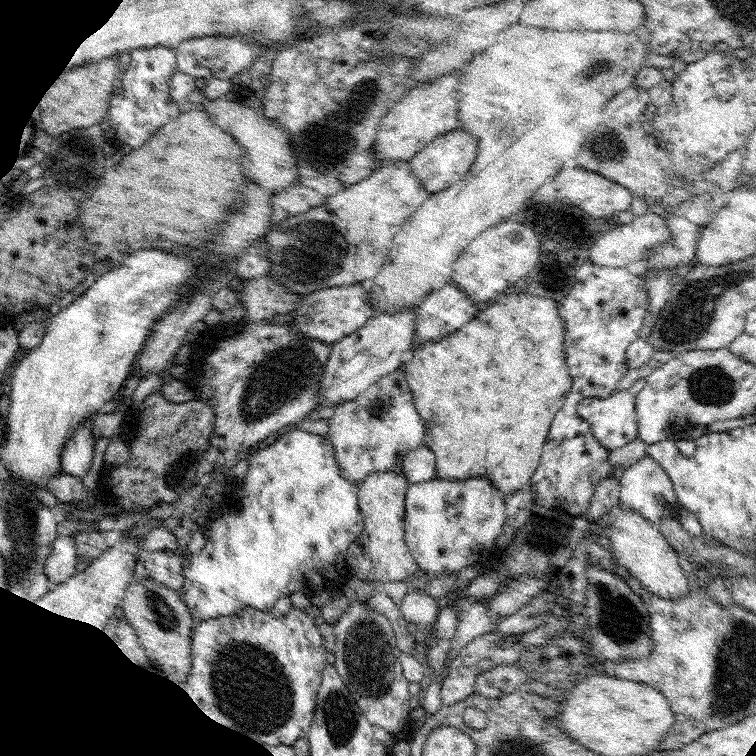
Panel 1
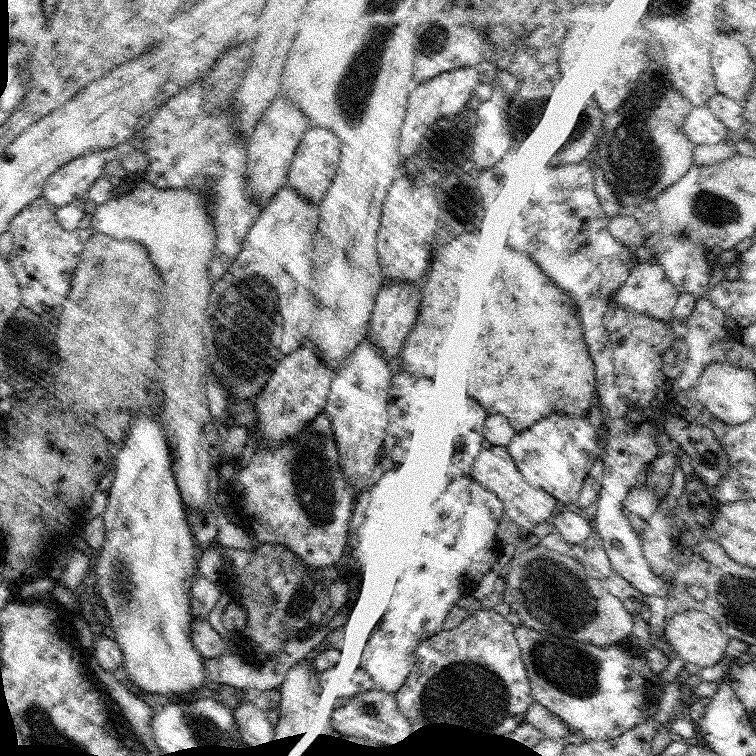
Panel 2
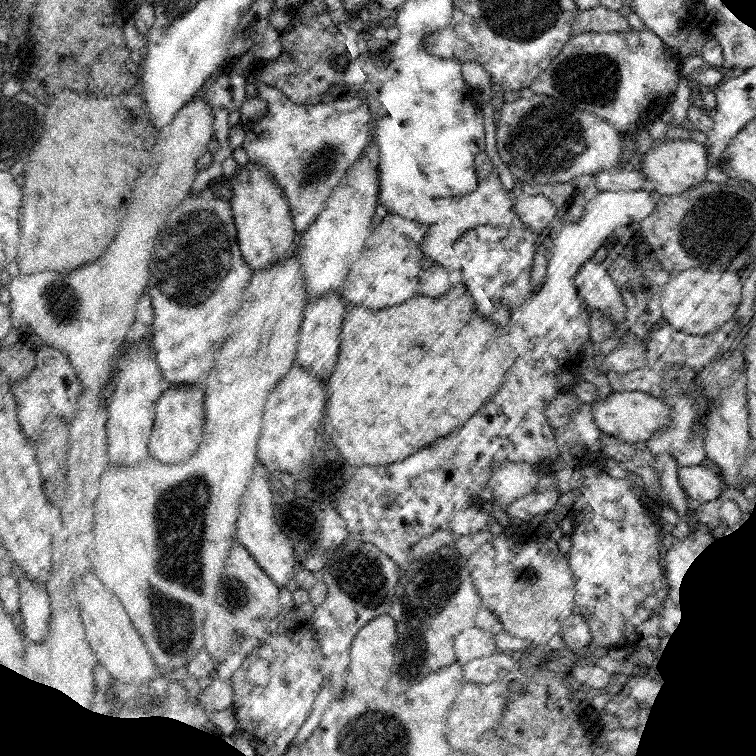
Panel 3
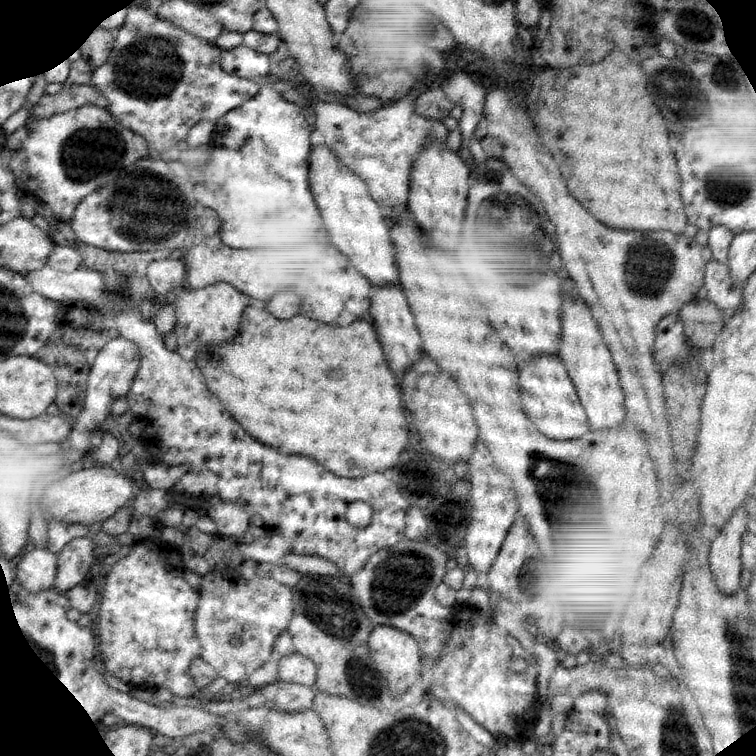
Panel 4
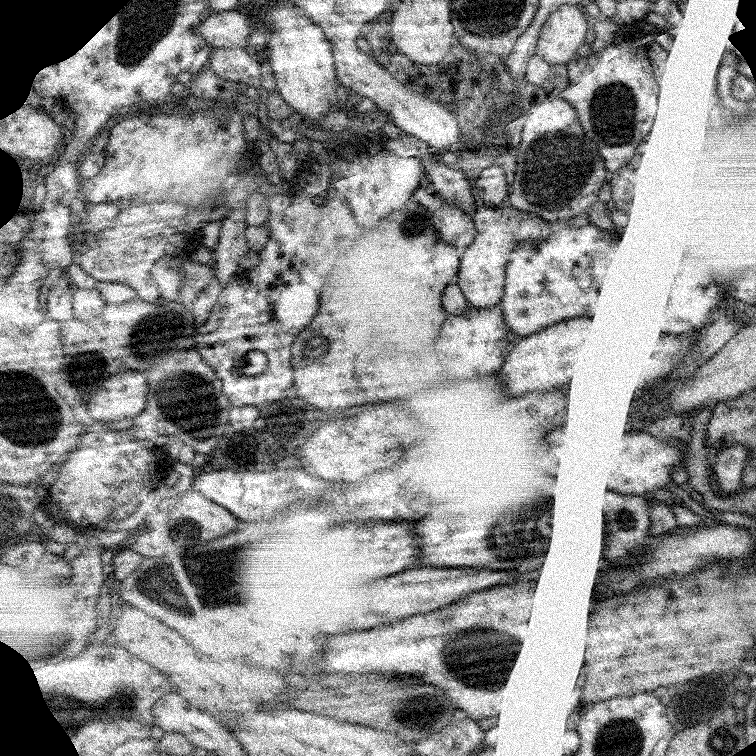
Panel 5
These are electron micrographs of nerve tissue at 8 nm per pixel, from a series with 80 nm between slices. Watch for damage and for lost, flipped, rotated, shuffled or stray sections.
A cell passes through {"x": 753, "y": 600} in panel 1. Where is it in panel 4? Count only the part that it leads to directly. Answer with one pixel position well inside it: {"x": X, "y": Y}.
{"x": 36, "y": 570}

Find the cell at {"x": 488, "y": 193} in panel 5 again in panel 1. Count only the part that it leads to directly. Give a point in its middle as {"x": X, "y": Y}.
{"x": 419, "y": 607}

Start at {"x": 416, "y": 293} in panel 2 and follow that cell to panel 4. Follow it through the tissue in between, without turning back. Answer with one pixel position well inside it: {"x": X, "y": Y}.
{"x": 398, "y": 333}

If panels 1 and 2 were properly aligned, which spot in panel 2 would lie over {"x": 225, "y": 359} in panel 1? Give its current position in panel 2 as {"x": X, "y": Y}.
{"x": 256, "y": 492}

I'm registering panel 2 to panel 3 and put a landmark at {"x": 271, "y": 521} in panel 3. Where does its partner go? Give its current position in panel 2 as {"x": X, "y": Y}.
{"x": 427, "y": 128}

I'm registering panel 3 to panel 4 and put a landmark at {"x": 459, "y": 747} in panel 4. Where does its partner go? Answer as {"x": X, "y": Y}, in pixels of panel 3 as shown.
{"x": 325, "y": 747}

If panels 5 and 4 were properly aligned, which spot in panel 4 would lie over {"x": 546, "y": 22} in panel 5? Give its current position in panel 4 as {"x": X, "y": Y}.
{"x": 10, "y": 258}

